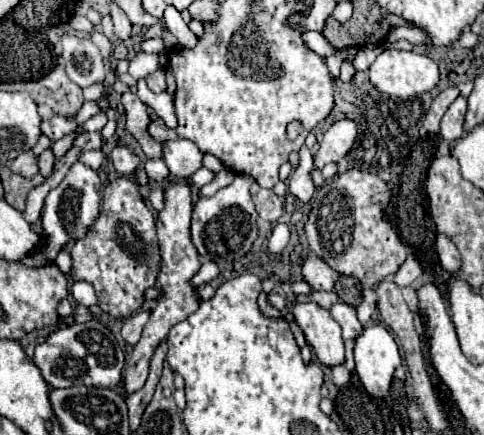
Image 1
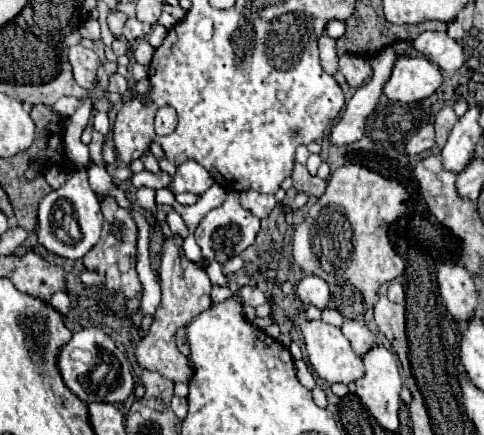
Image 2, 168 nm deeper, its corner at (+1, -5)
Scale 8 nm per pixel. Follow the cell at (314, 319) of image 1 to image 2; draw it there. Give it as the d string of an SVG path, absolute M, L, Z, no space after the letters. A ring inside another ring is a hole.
M305 320L301 324L301 334L303 334L303 340L305 340L309 362L311 362L313 370L319 374L319 378L323 378L323 380L327 380L331 384L333 382L349 384L349 382L359 380L365 374L365 368L363 368L361 358L355 356L349 340L343 336L343 332L339 328L329 326L323 320L313 320L313 322Z

